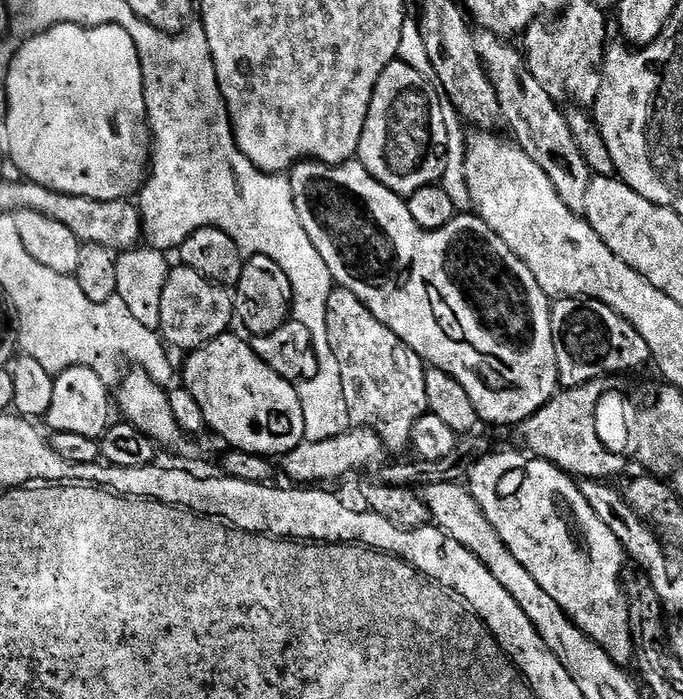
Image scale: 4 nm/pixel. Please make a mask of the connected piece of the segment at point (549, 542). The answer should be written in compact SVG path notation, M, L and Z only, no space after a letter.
M523 451L520 452L496 452L493 456L482 457L473 466L468 480L466 479L467 487L474 499L482 506L482 510L490 524L494 526L494 530L498 530L504 545L512 551L514 558L518 558L518 562L522 562L522 566L526 566L526 570L534 578L534 582L538 582L538 586L542 586L542 590L546 590L546 594L550 594L550 598L554 598L554 602L558 602L558 606L562 606L564 613L596 644L602 646L615 663L623 666L632 664L634 660L634 625L631 622L631 610L628 595L625 592L626 584L624 580L620 581L620 575L624 572L624 560L626 561L624 547L621 546L618 538L610 530L610 526L606 526L606 522L602 522L602 518L598 518L598 514L594 514L590 502L586 502L586 498L580 493L579 483L573 477L569 476L567 472L563 472L561 468L556 467L555 464L551 464L549 460L533 458Z

